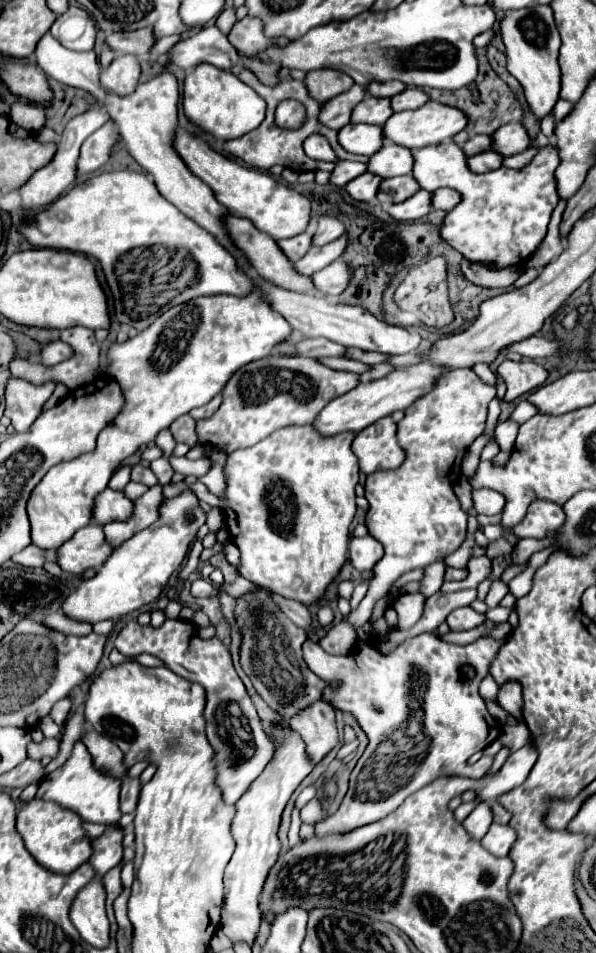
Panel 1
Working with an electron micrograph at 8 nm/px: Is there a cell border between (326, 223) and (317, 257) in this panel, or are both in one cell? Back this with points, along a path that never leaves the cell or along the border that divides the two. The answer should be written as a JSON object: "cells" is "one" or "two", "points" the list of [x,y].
{"cells":"two","points":[[312,246],[322,247],[323,245],[329,244],[331,241],[338,240],[340,236],[344,235]]}

